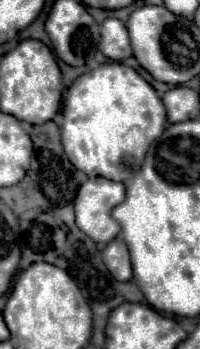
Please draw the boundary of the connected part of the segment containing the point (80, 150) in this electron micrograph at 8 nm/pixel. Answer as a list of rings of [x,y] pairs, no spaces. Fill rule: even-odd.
[[[110,61],[110,64],[102,64],[96,70],[78,76],[74,84],[65,90],[63,104],[54,121],[59,128],[62,128],[61,142],[64,152],[68,160],[78,170],[86,172],[90,178],[104,176],[116,182],[124,182],[132,178],[140,170],[148,146],[164,132],[164,124],[166,124],[166,110],[158,92],[134,68],[122,62]],[[126,158],[130,160],[130,168],[124,166]]]

